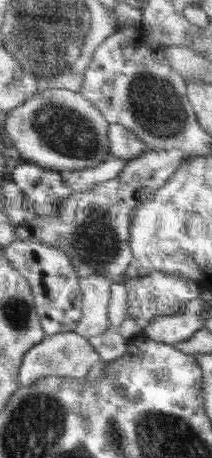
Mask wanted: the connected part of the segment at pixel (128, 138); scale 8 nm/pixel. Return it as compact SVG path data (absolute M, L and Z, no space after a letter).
M119 124L108 125L107 139L113 157L131 160L149 149L130 129Z

